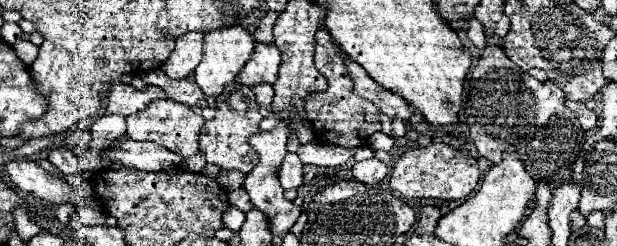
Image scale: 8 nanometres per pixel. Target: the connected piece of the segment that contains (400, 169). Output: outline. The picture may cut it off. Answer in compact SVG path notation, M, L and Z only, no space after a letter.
M430 144L426 148L408 150L396 160L390 172L388 188L406 200L416 200L416 198L458 200L466 198L474 190L478 178L480 170L472 156L458 152L448 144Z

